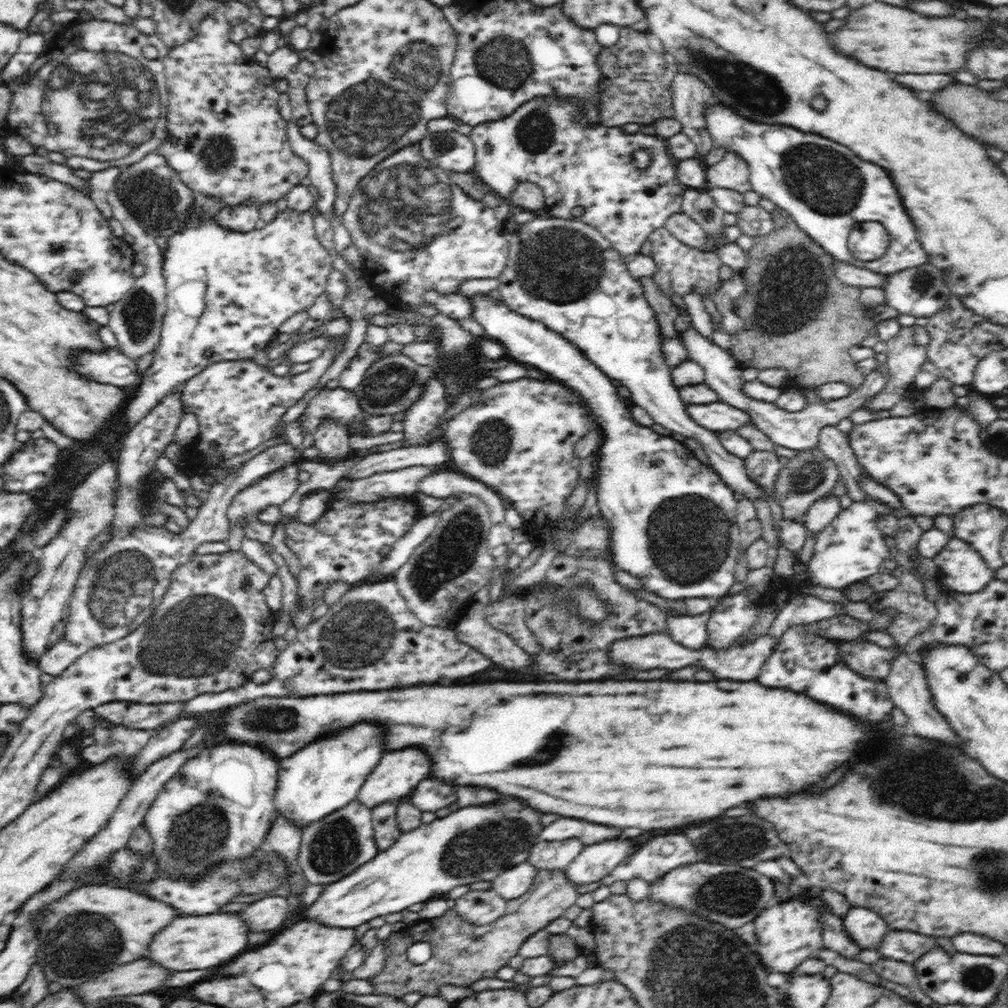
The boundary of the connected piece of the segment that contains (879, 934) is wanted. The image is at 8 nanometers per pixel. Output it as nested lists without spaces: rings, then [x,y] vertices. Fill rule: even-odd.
[[[864,907],[852,908],[844,916],[844,928],[848,936],[862,949],[874,950],[890,931],[887,920],[884,922],[876,912]]]

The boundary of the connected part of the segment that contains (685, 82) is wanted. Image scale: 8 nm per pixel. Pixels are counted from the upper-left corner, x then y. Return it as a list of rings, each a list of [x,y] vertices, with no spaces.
[[[677,73],[671,83],[673,95],[673,117],[681,122],[681,132],[693,142],[697,157],[703,162],[708,152],[714,149],[703,112],[712,102],[710,88],[692,74]]]

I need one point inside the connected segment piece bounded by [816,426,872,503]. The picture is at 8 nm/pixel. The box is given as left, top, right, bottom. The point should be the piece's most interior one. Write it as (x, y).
(833, 443)

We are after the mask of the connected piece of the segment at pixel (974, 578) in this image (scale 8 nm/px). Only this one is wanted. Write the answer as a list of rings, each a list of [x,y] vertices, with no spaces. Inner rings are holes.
[[[952,537],[933,560],[944,590],[972,594],[980,592],[995,578],[995,572],[986,565],[977,550],[956,537]]]

